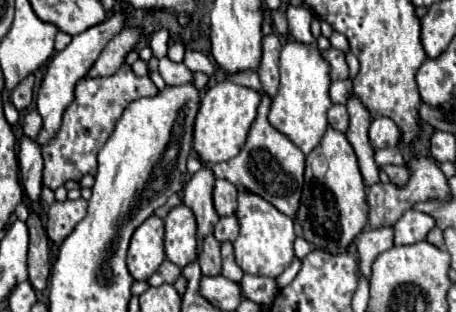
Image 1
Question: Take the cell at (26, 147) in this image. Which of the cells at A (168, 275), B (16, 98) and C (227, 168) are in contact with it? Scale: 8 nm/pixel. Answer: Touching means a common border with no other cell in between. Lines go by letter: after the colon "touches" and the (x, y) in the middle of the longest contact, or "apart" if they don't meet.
A: apart
B: apart
C: apart

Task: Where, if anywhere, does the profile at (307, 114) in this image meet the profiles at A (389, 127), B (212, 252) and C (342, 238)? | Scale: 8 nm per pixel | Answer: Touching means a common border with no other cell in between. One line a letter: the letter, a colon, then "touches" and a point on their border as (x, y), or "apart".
A: apart
B: apart
C: touches (319, 141)

